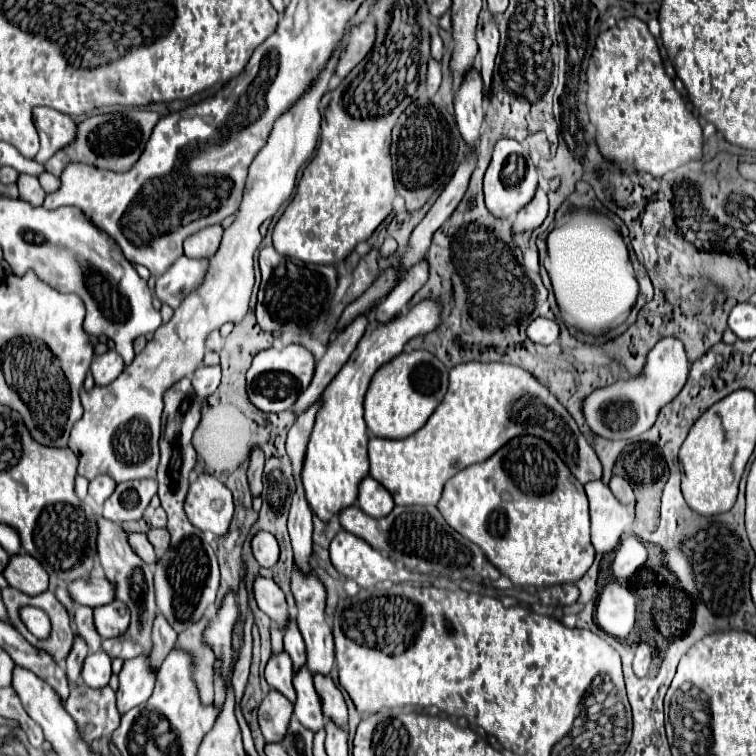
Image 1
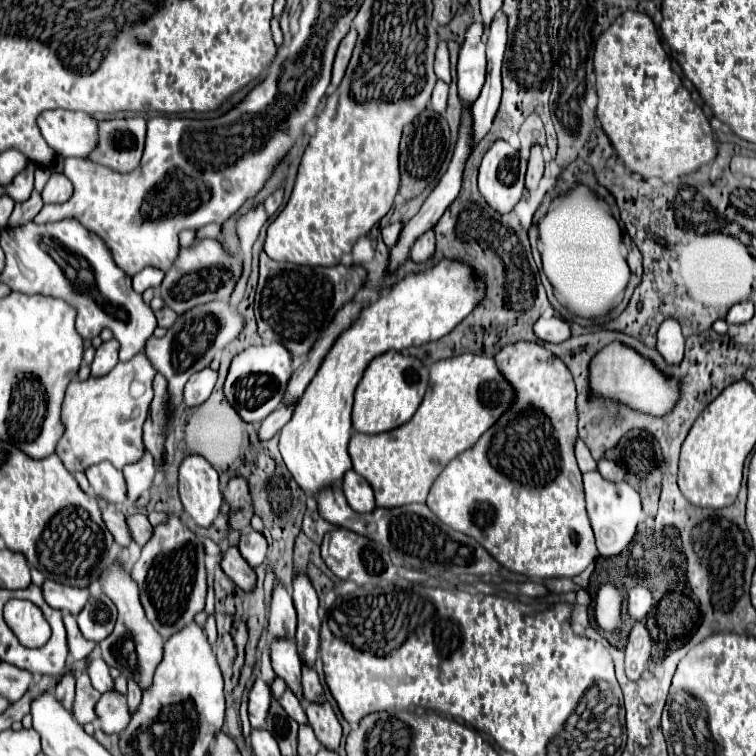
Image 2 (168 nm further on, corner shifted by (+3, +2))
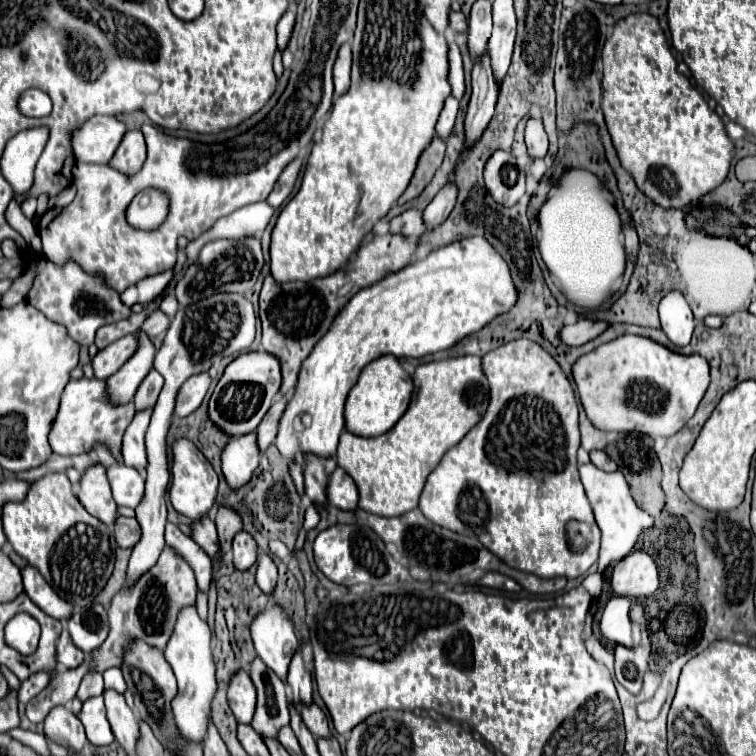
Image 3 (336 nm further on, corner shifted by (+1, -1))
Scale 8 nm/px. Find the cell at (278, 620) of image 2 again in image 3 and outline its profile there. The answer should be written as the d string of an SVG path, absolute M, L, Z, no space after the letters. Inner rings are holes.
M260 552L258 554L258 568L256 568L256 584L264 590L264 592L272 592L274 584L276 584L276 578L278 578L278 570L276 570L276 564L272 562L270 554L266 552Z

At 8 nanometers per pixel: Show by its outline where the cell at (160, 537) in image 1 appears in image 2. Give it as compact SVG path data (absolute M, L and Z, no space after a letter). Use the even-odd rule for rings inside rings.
M142 513L128 517L128 527L130 527L130 531L132 531L132 539L134 539L140 547L142 547L142 545L152 537L152 533L154 533L154 527L150 525L148 517L142 515Z

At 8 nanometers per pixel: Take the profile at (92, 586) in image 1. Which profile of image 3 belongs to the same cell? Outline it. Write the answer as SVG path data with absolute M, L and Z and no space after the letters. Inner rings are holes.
M24 566L22 570L22 586L24 586L24 594L30 596L32 602L36 602L36 606L40 610L44 610L46 614L50 614L52 618L60 620L60 618L70 618L72 614L72 606L68 602L64 602L48 584L46 580L40 576L40 572L34 566Z

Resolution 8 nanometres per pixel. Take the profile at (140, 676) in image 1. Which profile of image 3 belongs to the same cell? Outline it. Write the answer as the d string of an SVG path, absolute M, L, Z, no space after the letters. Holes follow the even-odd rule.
M94 696L90 700L84 700L80 712L76 714L76 718L84 724L86 728L86 738L90 744L94 746L106 746L114 742L108 718L106 718L106 710L104 710L104 702L102 696Z

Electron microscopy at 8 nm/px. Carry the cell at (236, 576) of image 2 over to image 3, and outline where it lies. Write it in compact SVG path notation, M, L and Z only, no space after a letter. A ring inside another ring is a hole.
M202 516L200 520L194 520L190 524L192 528L192 540L210 556L214 558L218 552L218 532L214 526L214 520L210 520L208 516Z

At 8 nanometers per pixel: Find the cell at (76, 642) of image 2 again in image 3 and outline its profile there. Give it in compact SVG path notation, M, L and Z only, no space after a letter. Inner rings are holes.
M62 630L60 638L56 642L56 662L58 662L58 666L70 670L70 668L78 668L82 664L82 660L84 660L84 652L78 650L72 644L68 630Z

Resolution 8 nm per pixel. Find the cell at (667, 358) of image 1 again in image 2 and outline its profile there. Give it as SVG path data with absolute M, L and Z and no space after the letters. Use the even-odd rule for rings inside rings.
M668 319L660 325L656 349L668 365L678 365L680 363L680 359L684 357L684 335L680 331L678 321Z

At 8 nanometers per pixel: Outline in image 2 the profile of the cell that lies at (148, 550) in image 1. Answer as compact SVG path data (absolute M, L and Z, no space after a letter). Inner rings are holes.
M108 505L108 507L102 511L102 519L104 519L108 531L112 533L114 541L116 541L120 547L128 547L128 545L132 543L132 533L128 533L126 517L116 509L116 505Z

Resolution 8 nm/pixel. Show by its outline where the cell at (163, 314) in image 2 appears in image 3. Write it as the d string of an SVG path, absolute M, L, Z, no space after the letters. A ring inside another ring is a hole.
M154 310L154 312L144 320L144 324L140 326L140 330L146 332L146 336L152 336L152 340L154 340L158 334L166 332L168 324L170 324L168 316L166 316L162 310Z

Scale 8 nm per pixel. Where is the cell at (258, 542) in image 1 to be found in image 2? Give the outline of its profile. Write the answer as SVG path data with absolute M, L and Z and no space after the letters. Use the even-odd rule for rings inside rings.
M250 531L246 535L240 537L240 545L238 545L242 557L250 563L250 567L260 565L266 559L268 553L268 541L262 533L258 531Z

